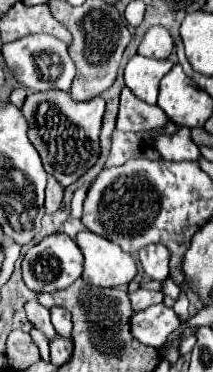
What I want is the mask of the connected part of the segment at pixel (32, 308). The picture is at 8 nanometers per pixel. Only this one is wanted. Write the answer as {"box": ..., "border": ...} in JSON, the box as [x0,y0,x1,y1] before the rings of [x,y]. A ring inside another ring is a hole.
{"box":[24,300,56,340],"border":[[[30,300],[30,302],[24,304],[24,310],[26,310],[28,320],[30,320],[36,328],[40,328],[40,330],[46,334],[48,340],[52,340],[52,338],[56,336],[56,330],[54,330],[54,326],[52,326],[52,322],[50,322],[50,312],[48,312],[48,308],[44,308],[38,300]]]}

